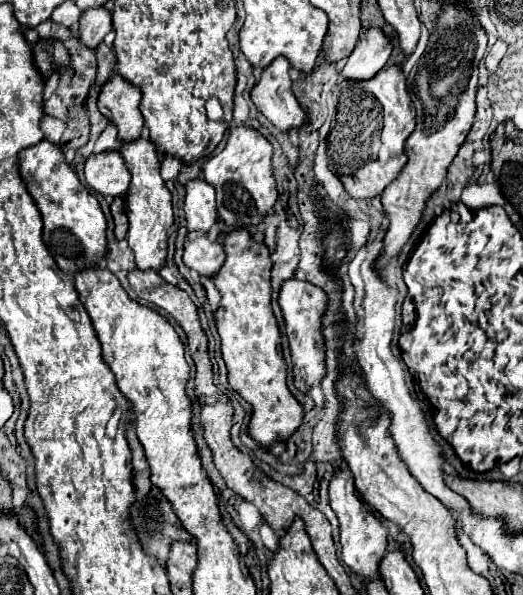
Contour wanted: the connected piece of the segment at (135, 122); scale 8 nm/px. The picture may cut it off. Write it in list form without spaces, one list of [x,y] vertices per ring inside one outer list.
[[[112,72],[110,80],[102,86],[98,94],[98,110],[118,126],[118,142],[130,142],[140,136],[144,126],[140,100],[140,88],[132,86],[116,72]]]

